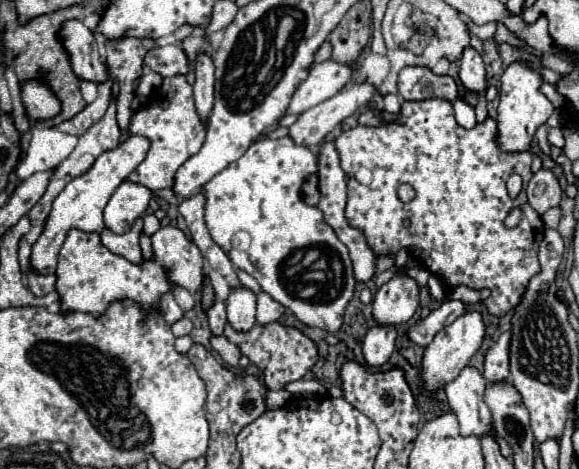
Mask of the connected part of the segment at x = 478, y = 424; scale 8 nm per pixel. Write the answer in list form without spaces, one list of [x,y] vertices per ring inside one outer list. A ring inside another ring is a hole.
[[[465,366],[455,380],[443,386],[449,408],[457,414],[463,436],[483,436],[491,428],[491,412],[485,404],[485,388],[487,380],[473,366]]]

